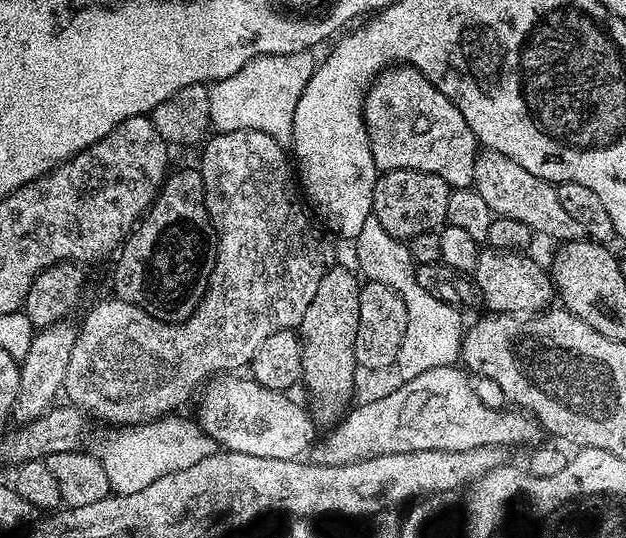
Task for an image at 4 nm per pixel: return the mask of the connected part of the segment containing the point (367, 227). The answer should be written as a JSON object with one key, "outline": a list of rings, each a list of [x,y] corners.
{"outline":[[[372,214],[353,240],[352,248],[358,259],[357,271],[363,277],[366,275],[367,281],[375,280],[397,292],[408,310],[408,326],[396,365],[399,377],[405,381],[436,367],[457,365],[462,354],[464,335],[462,312],[455,305],[433,296],[416,282],[416,265],[409,247],[403,241],[392,238],[392,234],[388,234],[388,230],[384,230],[384,226],[380,226],[380,222]]]}

